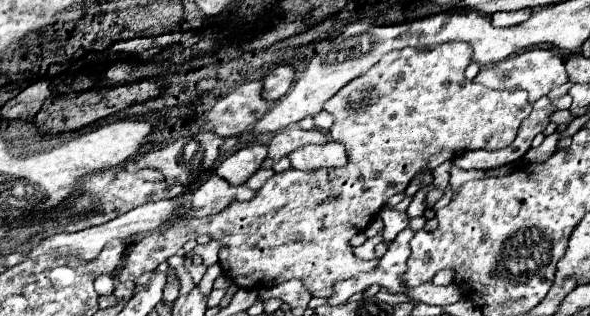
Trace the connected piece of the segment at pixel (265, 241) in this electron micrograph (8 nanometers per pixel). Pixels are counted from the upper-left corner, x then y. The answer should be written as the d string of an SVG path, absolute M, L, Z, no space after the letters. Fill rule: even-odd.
M443 43L433 51L401 49L383 55L379 63L369 69L369 73L345 85L345 89L341 91L345 99L341 99L341 103L337 103L337 107L333 107L331 111L331 115L335 117L331 137L333 141L343 143L349 155L349 163L345 169L315 171L315 173L291 169L275 173L257 191L257 195L251 201L233 203L217 215L178 221L163 233L151 233L131 247L119 271L119 281L121 283L135 281L143 273L155 271L187 241L196 240L200 234L206 233L213 239L221 241L219 265L235 285L237 281L243 281L241 285L243 289L261 289L263 285L271 287L289 279L301 279L305 287L311 291L311 295L329 299L333 295L333 285L337 281L351 279L357 273L375 269L378 259L371 261L357 259L351 253L349 239L361 233L373 221L373 217L383 209L385 201L391 195L403 193L417 173L435 169L441 163L453 161L471 149L487 149L487 151L505 149L515 139L521 121L531 113L531 109L525 109L527 107L525 91L513 91L513 93L493 91L465 79L463 73L469 63L471 63L471 47L467 43ZM273 225L281 235L287 237L287 241L273 241Z

